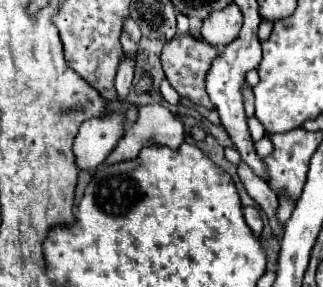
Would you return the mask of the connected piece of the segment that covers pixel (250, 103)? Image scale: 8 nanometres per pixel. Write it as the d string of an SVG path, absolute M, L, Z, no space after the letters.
M244 84L244 106L246 106L246 116L248 118L252 118L255 113L255 97L254 92L252 92L252 88L248 86L248 84Z

